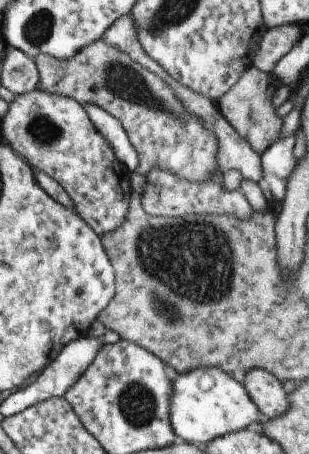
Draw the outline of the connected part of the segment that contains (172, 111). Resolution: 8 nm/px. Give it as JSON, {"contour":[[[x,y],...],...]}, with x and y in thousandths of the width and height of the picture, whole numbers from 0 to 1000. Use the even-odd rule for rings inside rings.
{"contour":[[[317,84],[291,99],[259,106],[227,130],[191,132],[162,119],[126,119],[113,137],[129,167],[126,196],[165,207],[230,214],[259,231],[278,225],[317,229],[392,269],[447,344],[437,379],[476,385],[495,368],[521,368],[615,399],[667,399],[670,390],[722,388],[718,368],[709,368],[699,355],[706,315],[693,293],[663,284],[618,249],[595,240],[589,225],[579,225],[553,192],[528,174],[434,134],[405,112]]]}

